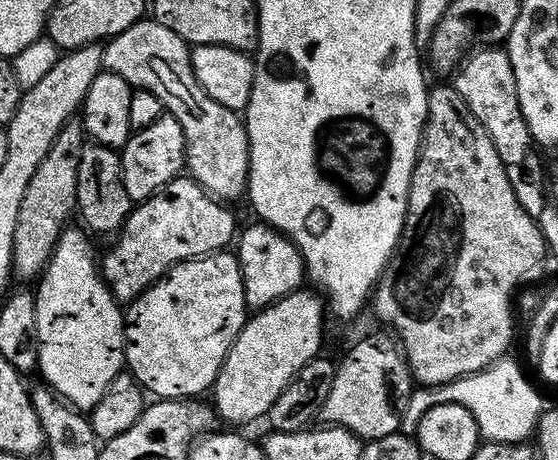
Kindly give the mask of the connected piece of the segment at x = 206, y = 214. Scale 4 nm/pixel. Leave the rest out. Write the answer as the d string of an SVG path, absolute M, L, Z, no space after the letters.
M189 175L174 177L164 189L153 196L138 202L127 216L123 226L118 230L119 242L101 257L101 276L107 282L112 295L120 303L130 303L141 296L154 281L180 261L190 261L192 257L210 255L232 244L236 236L235 217L224 202L206 193Z

